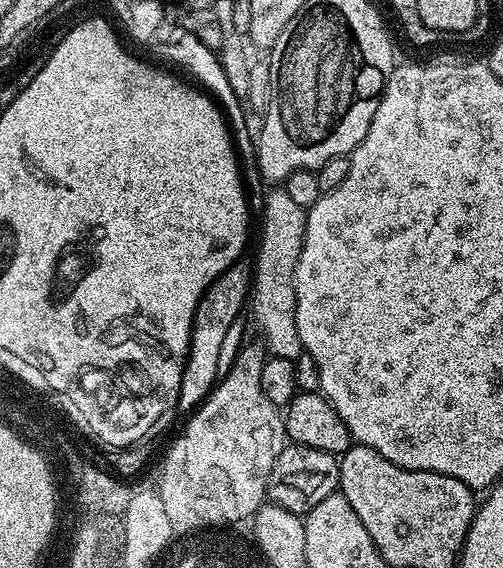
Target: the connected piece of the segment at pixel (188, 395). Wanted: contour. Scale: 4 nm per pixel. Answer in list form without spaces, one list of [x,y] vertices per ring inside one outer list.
[[[242,258],[227,269],[212,286],[209,287],[197,308],[193,322],[192,338],[189,346],[189,356],[184,366],[183,378],[180,382],[180,394],[177,396],[177,406],[180,413],[194,411],[212,391],[219,378],[219,360],[227,334],[233,328],[241,307],[246,307],[251,296],[251,264]]]

